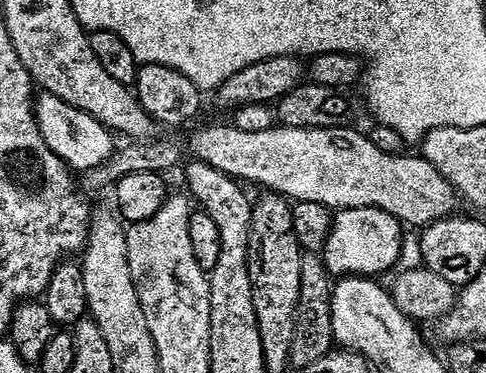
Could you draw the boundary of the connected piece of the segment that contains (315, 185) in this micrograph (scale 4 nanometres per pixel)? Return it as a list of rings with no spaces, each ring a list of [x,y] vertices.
[[[275,126],[262,132],[262,140],[258,140],[258,148],[254,148],[254,177],[249,181],[251,185],[263,184],[266,190],[291,201],[304,203],[320,203],[331,210],[345,210],[348,208],[379,208],[392,214],[403,225],[411,224],[415,230],[421,230],[435,224],[437,220],[447,220],[449,216],[459,211],[460,197],[454,187],[447,182],[436,167],[423,158],[406,156],[398,168],[399,180],[390,176],[385,180],[378,176],[378,156],[370,152],[366,160],[358,156],[350,160],[350,151],[355,148],[362,152],[366,144],[358,140],[353,144],[350,139],[354,136],[355,129],[348,128],[283,128]]]

